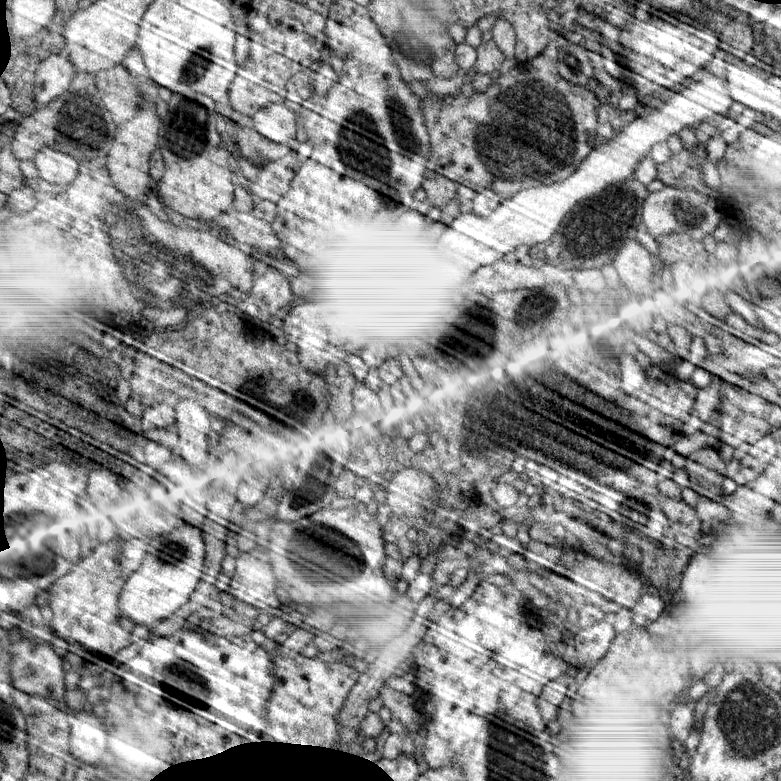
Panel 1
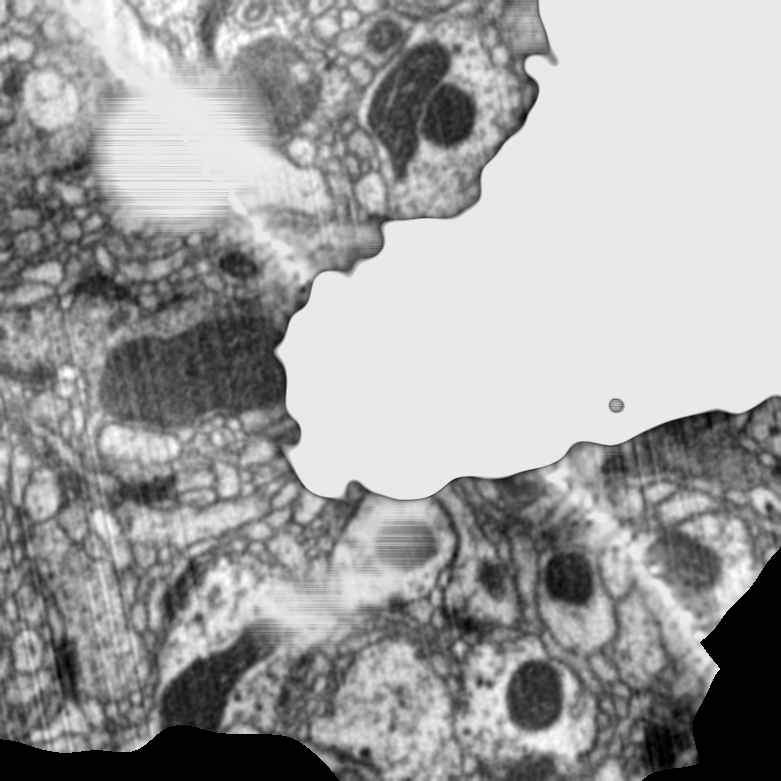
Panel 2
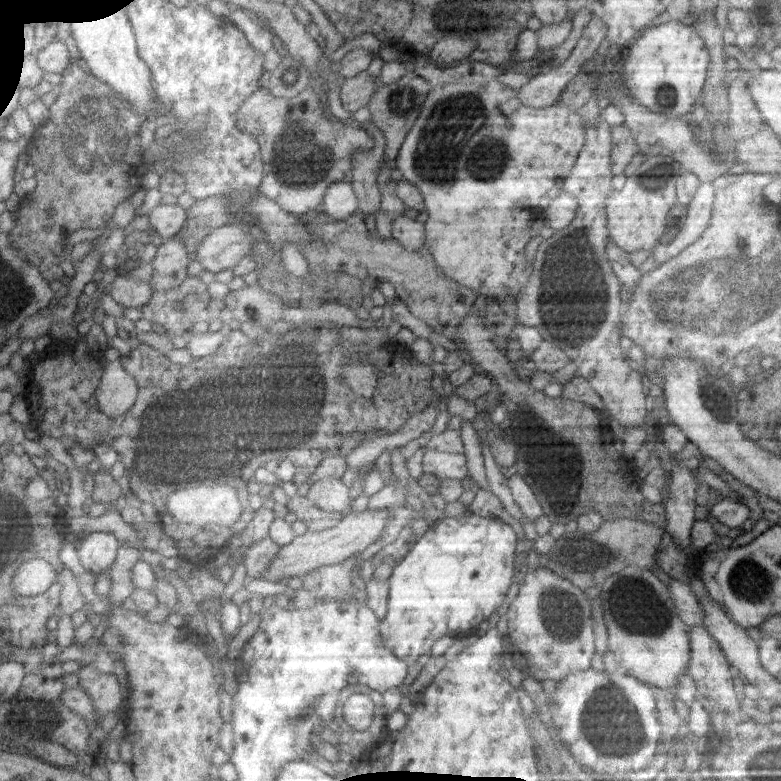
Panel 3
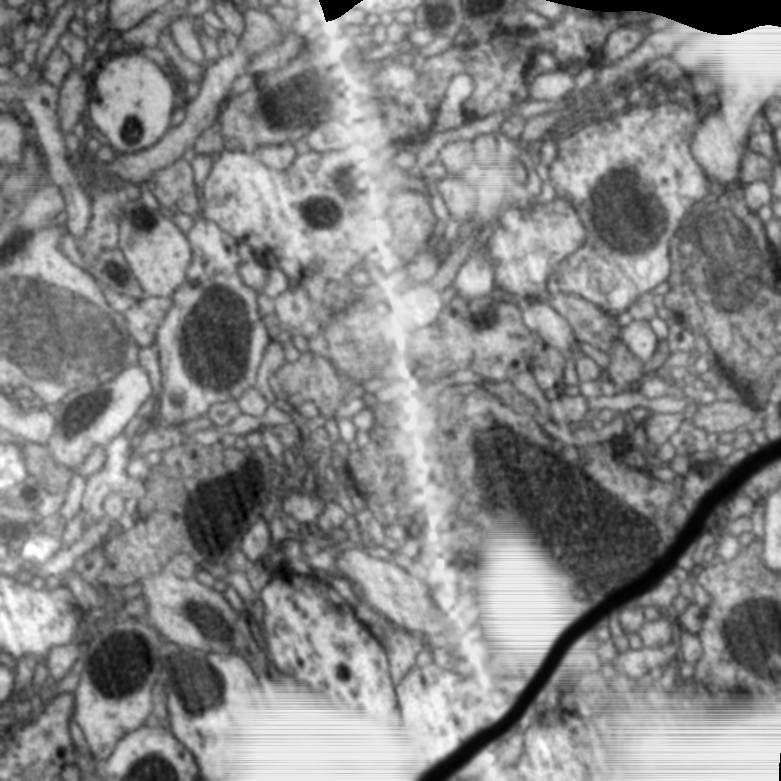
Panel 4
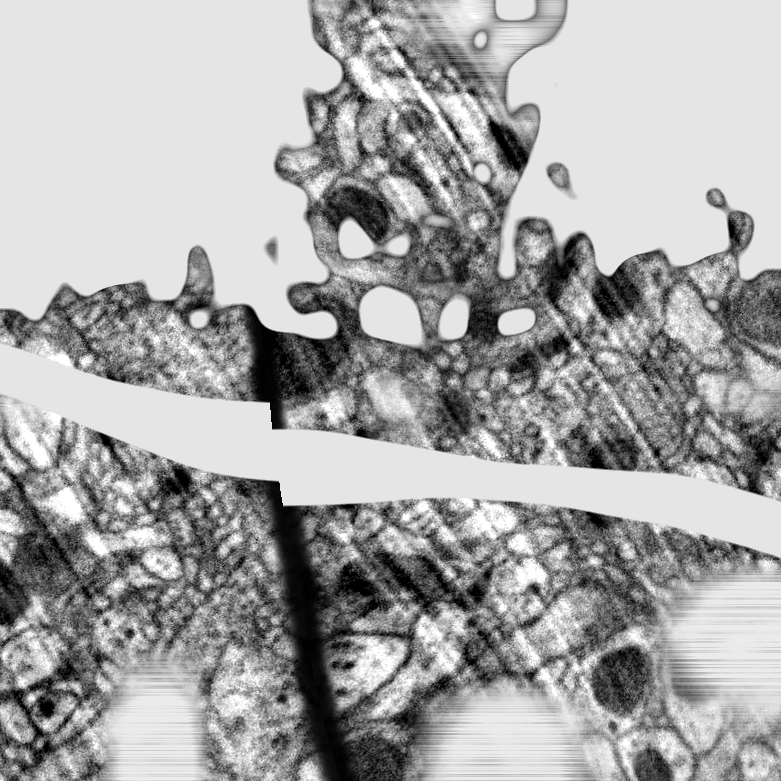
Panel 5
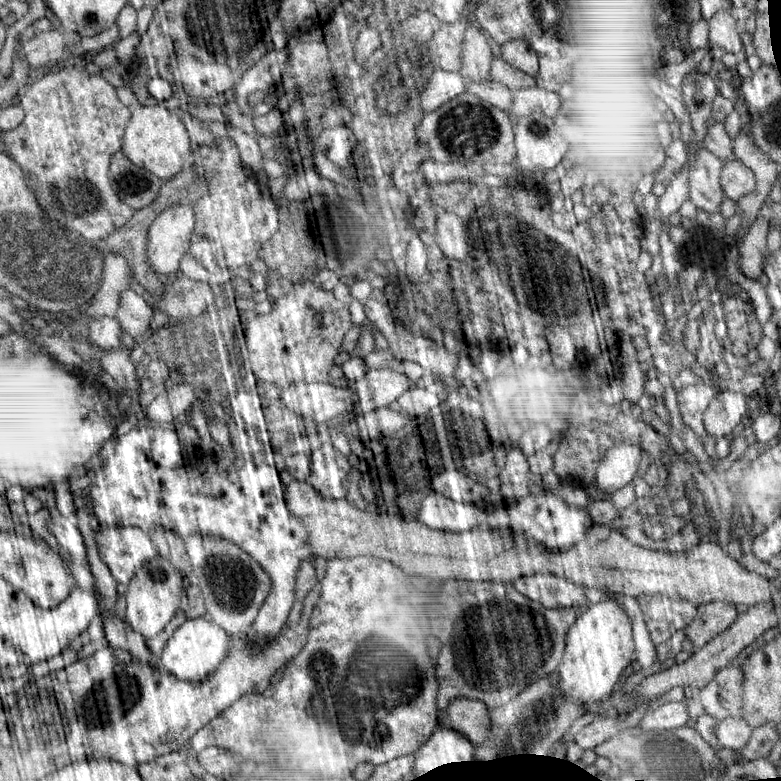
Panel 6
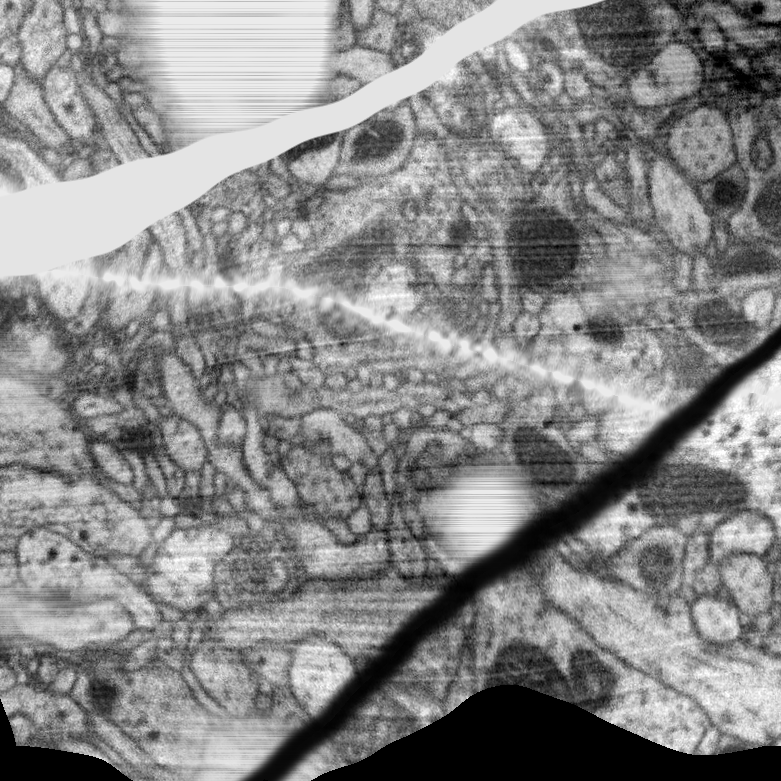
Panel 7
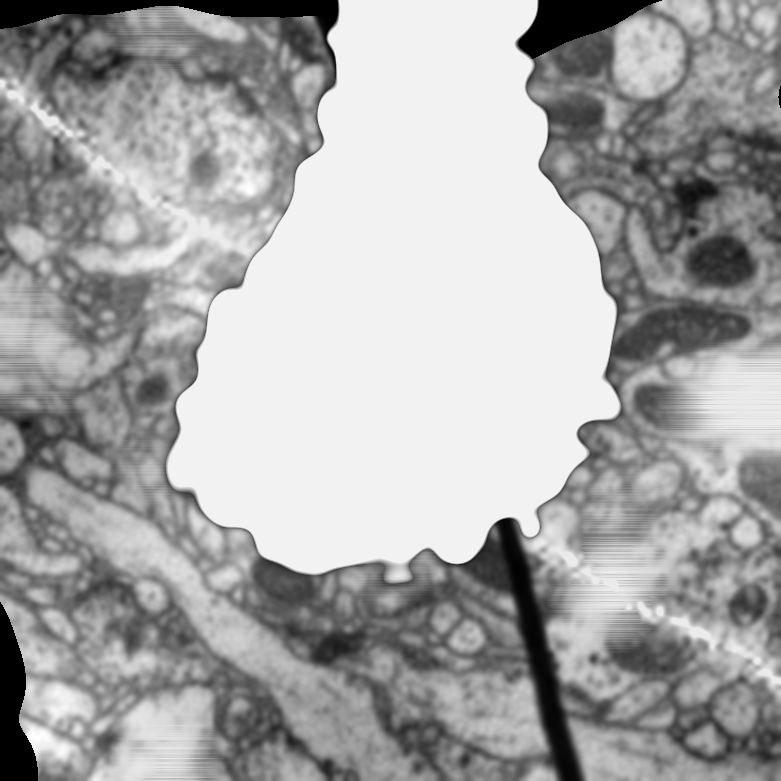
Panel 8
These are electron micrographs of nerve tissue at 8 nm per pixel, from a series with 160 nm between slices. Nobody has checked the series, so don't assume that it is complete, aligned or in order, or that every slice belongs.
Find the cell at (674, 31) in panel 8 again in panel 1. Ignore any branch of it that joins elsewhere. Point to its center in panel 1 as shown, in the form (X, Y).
(186, 37)

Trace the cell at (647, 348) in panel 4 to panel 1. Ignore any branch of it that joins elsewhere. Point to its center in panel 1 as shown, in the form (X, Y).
(672, 210)

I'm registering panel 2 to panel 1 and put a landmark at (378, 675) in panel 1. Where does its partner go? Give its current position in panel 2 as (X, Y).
(335, 656)

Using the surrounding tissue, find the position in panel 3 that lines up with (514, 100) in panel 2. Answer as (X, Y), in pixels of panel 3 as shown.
(549, 145)

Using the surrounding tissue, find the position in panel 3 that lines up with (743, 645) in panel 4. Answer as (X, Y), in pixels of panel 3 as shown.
(12, 542)

